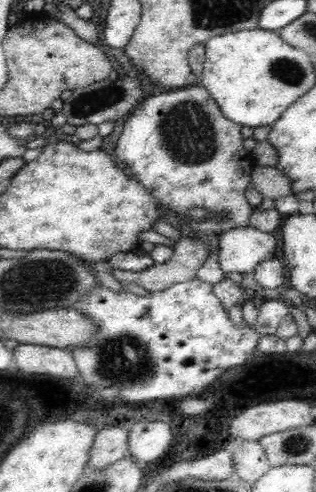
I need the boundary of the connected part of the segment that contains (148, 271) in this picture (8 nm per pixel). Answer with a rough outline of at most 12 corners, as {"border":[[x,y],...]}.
{"border":[[179,238],[173,257],[140,271],[111,268],[123,286],[151,294],[197,278],[209,246]]}

